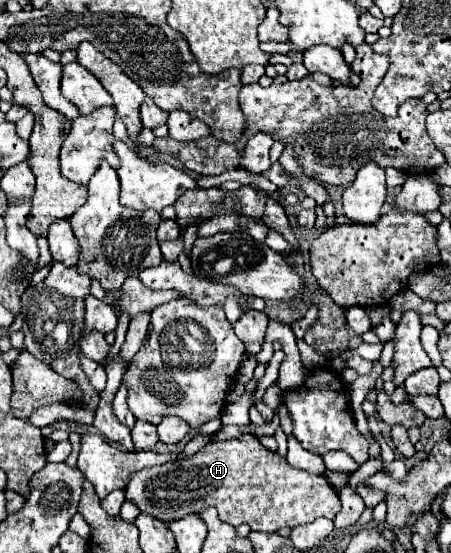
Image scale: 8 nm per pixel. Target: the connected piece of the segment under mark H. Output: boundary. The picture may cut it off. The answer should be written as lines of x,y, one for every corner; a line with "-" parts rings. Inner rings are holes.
253,434
207,444
191,458
131,474
125,486
125,500
133,502
139,512
165,524
197,514
201,508
215,506
219,518
227,524
249,524
251,530
263,532
277,532
283,526
295,528
321,516
335,518
341,510
339,494
323,474
289,466
283,456
269,452

